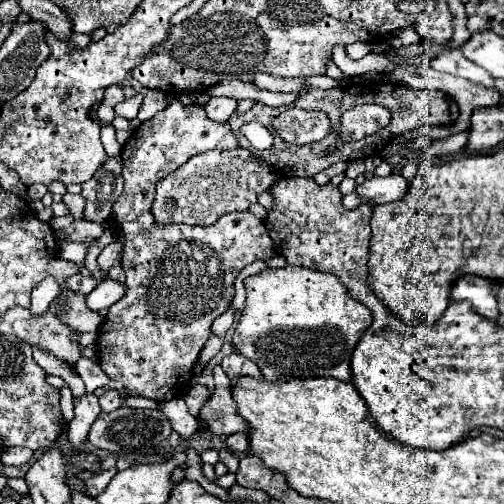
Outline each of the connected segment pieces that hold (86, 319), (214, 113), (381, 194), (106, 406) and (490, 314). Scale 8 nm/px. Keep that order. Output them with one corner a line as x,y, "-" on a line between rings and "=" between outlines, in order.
66,293
66,299
68,299
68,313
64,315
64,321
80,333
86,333
86,331
96,333
102,325
102,315
88,309
84,295
=
210,97
210,101
204,105
206,115
222,123
226,123
232,113
236,113
236,107
238,107
238,101
232,97
=
388,175
388,177
372,177
360,185
356,185
356,195
368,201
368,205
376,207
382,203
396,201
398,197
404,197
408,191
408,181
402,175
=
106,391
104,395
100,395
100,407
104,413
110,413
114,409
118,409
122,405
120,393
118,391
=
468,273
460,279
456,279
452,285
452,291
450,291
450,299
468,301
478,315
482,315
490,321
496,321
496,299
492,297
490,281
484,277

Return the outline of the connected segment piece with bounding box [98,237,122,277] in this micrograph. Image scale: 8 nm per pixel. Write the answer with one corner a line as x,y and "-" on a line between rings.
118,237
118,241
114,241
102,249
102,253
98,255
98,267
104,277
108,275
112,265
120,265
120,253
122,253
122,239
120,237

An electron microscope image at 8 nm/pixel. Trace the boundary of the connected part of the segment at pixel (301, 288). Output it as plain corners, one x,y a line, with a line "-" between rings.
284,267
284,269
266,269
262,273
250,275
244,279
246,303
240,315
240,323
234,333
234,347
244,357
252,359
262,375
270,381
278,377
334,377
340,381
350,381
350,357
364,335
372,325
372,311
354,299
338,277
330,273
320,273
304,267

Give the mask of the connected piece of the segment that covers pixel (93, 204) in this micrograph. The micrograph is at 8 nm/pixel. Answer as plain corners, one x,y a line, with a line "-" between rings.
108,157
92,179
82,183
82,197
86,199
84,215
88,221
98,221
108,227
108,217
114,201
124,189
122,157

